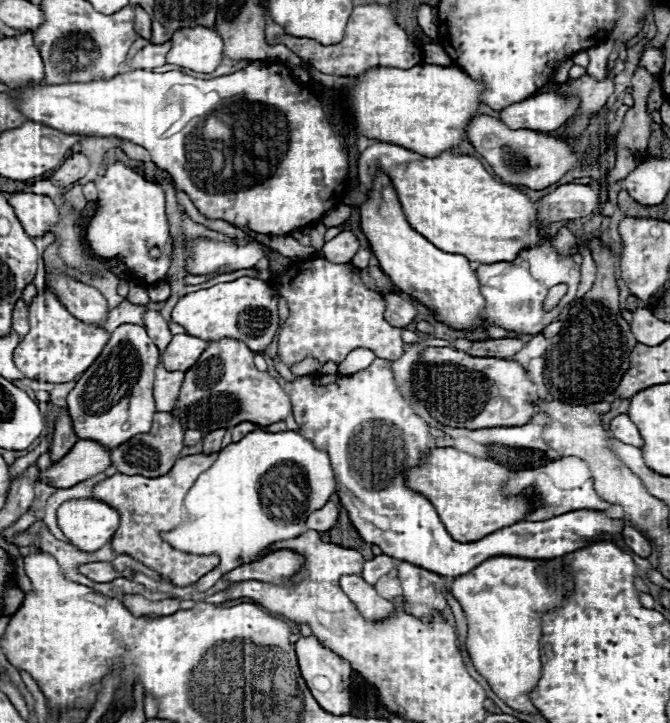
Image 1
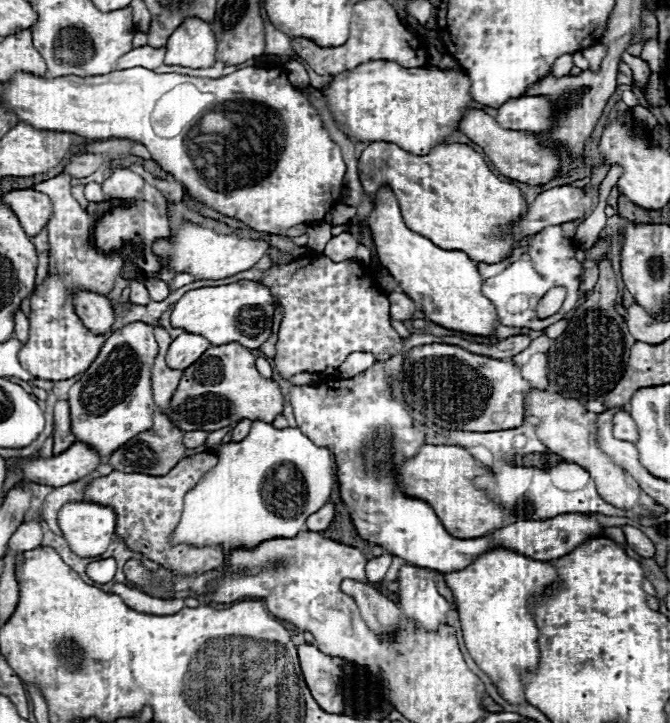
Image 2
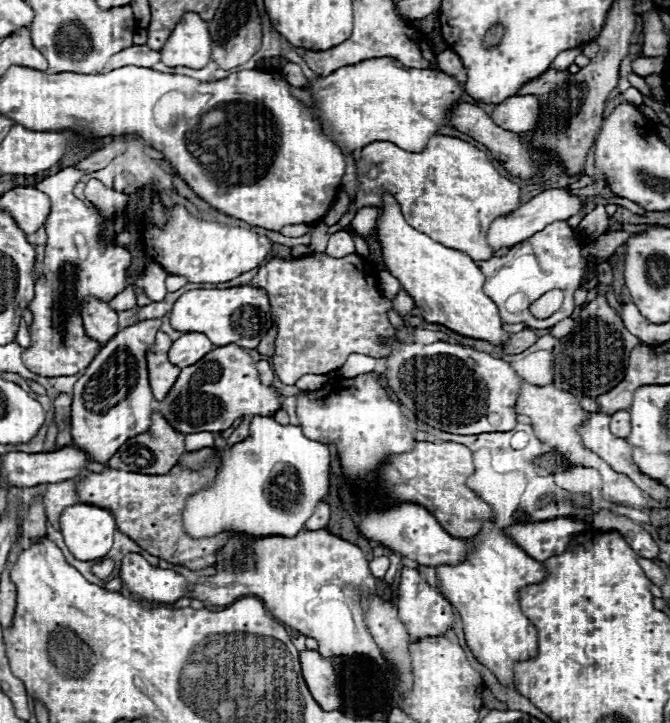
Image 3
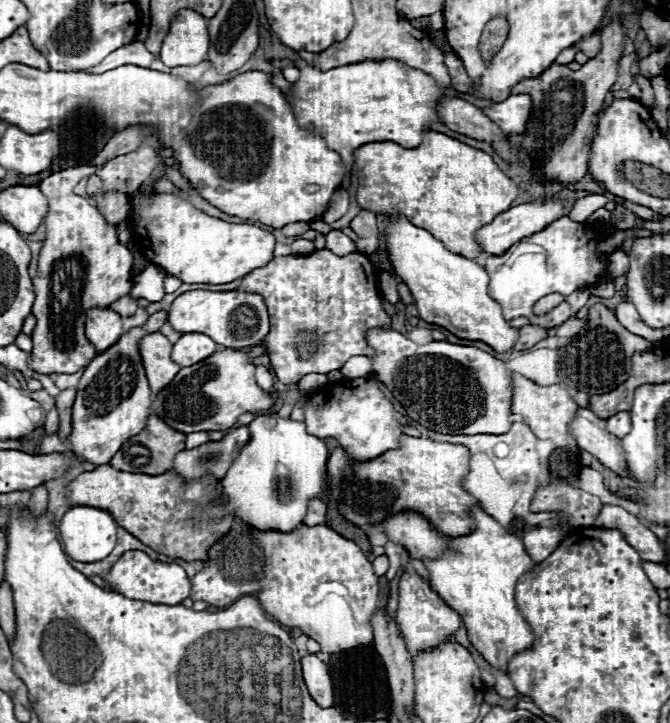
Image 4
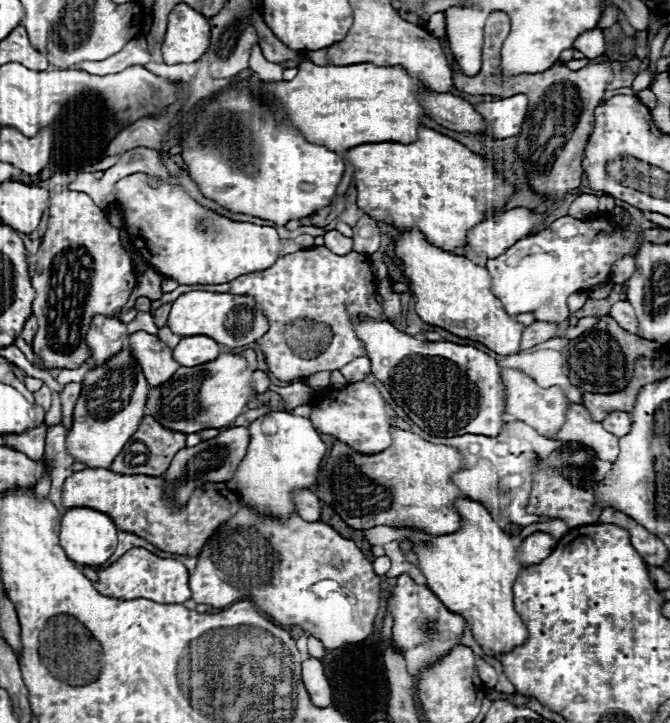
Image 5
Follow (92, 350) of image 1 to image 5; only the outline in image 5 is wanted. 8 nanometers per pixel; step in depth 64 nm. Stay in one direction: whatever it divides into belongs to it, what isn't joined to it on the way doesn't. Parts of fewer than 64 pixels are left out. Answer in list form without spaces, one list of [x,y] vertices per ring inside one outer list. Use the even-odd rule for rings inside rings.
[[[108,156],[94,166],[60,172],[46,182],[46,190],[50,192],[50,218],[38,250],[36,274],[32,276],[32,286],[36,290],[32,314],[38,318],[38,332],[32,348],[40,358],[36,366],[42,370],[74,370],[88,362],[90,350],[84,336],[90,320],[96,314],[112,316],[128,302],[138,284],[132,270],[132,258],[120,242],[120,230],[108,224],[102,208],[98,208],[87,194],[68,190],[68,184],[74,182],[80,172],[110,168],[118,158],[120,156]]]

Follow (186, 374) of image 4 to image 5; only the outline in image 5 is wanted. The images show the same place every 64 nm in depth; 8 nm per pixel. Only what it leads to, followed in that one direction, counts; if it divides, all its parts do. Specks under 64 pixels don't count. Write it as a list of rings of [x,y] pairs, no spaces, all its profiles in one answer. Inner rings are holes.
[[[220,354],[216,360],[186,368],[180,366],[176,374],[158,388],[150,390],[146,414],[154,416],[162,426],[174,432],[202,432],[208,428],[228,428],[258,394],[252,388],[252,368],[240,354]]]

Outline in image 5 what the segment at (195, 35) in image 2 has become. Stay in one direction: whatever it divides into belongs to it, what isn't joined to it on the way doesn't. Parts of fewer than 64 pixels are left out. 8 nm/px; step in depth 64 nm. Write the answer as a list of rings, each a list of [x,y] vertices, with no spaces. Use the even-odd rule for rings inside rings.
[[[178,4],[168,22],[168,32],[162,44],[166,64],[190,64],[202,58],[210,44],[208,18],[186,4]]]

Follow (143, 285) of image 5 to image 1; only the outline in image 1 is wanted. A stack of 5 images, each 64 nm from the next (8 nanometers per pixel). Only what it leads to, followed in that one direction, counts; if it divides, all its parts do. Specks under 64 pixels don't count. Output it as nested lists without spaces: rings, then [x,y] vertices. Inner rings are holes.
[[[158,282],[148,290],[148,294],[150,294],[152,302],[164,302],[170,296],[170,284],[168,282]]]

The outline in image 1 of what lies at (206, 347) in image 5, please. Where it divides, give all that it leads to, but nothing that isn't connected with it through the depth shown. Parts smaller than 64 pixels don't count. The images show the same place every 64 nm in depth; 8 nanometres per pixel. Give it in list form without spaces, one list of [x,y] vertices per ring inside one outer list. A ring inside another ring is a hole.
[[[176,334],[162,354],[164,368],[170,372],[174,370],[186,372],[190,366],[196,364],[200,354],[206,350],[206,344],[208,342],[202,338],[196,338],[190,334]]]

